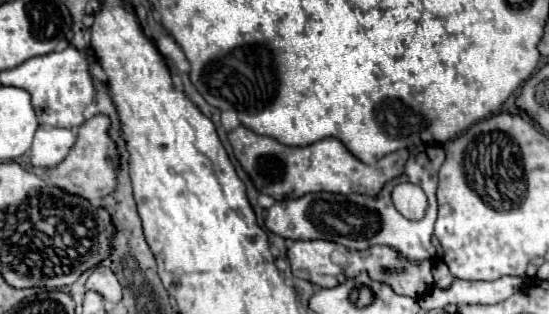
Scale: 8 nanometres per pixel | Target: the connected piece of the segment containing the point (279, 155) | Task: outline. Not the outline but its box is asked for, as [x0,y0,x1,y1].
[227,126,409,198]

